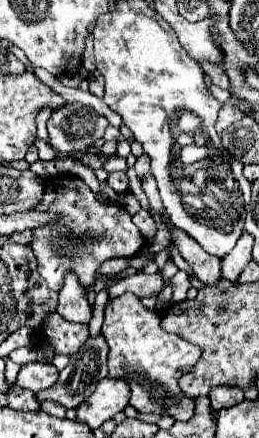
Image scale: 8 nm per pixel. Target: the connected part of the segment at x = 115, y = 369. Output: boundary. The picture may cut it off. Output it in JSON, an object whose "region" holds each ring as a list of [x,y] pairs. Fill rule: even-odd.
{"region":[[[133,293],[109,299],[101,327],[101,335],[109,345],[109,377],[129,381],[131,405],[139,413],[163,413],[177,421],[191,419],[195,401],[181,393],[177,381],[197,363],[199,349],[197,345],[161,329],[159,319],[161,315],[147,309]]]}

